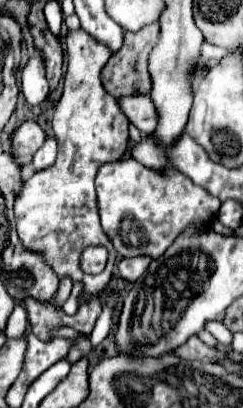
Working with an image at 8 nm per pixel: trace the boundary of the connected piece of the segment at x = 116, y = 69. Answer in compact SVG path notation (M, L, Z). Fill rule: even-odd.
M149 23L137 33L125 33L121 51L111 55L111 59L101 71L101 81L113 97L151 93L147 55L155 45L155 39L159 39L157 23Z

